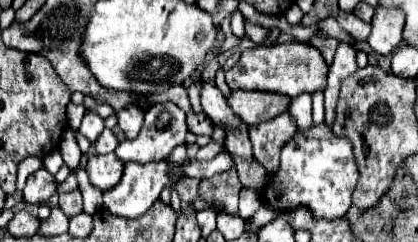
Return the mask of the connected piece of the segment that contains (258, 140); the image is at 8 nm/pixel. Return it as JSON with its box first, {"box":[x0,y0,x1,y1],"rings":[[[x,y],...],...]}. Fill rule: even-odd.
{"box":[248,113,296,173],"rings":[[[282,113],[262,125],[248,127],[252,153],[268,173],[274,173],[278,169],[280,149],[286,141],[290,141],[294,131],[296,131],[296,123],[288,117],[288,113]]]}

